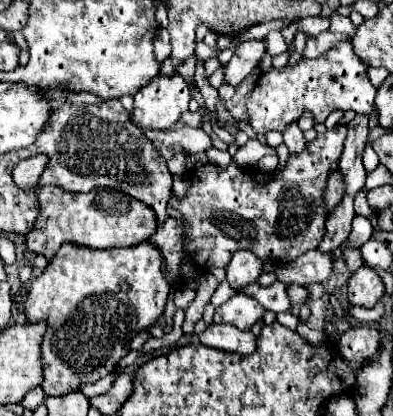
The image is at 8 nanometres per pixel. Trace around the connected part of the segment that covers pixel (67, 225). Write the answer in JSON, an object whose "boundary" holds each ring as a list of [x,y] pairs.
{"boundary":[[[46,186],[38,188],[36,194],[40,214],[34,222],[34,230],[26,234],[26,246],[30,252],[44,254],[46,258],[52,258],[62,244],[76,244],[94,250],[134,246],[146,242],[158,226],[154,212],[146,204],[122,194],[120,190],[102,188],[90,192],[66,192],[58,186]]]}

